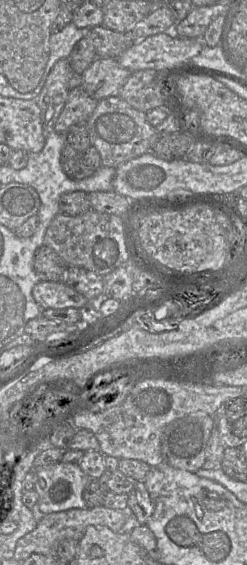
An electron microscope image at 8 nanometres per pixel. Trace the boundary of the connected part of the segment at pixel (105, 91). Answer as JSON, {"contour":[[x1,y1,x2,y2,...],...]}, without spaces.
{"contour":[[96,58,81,74,82,87,96,100,119,93,131,75,131,71,122,67,116,58]]}

